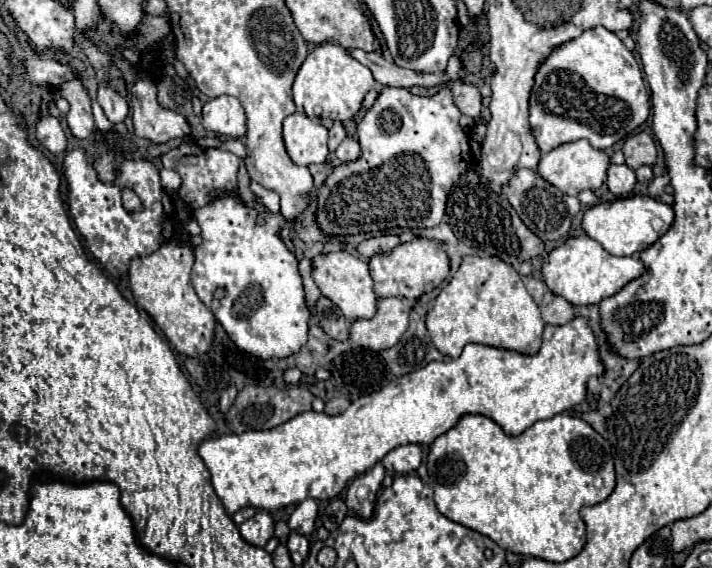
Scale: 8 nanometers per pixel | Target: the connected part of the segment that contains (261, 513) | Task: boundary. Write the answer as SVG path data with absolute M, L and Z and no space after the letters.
M257 510L257 514L251 520L241 524L239 532L241 538L247 540L249 544L263 548L273 538L273 518L265 510Z

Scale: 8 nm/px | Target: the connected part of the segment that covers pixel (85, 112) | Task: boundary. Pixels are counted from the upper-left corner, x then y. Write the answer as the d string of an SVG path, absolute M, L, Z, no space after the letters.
M73 76L71 80L65 80L63 84L59 84L59 94L67 98L67 102L71 104L67 122L69 122L73 136L87 138L95 130L95 122L91 114L91 96L85 84L81 82L81 78Z

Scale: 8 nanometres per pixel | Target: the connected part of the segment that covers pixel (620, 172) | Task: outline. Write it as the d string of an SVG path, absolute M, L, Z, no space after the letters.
M611 164L607 170L607 186L615 196L629 196L635 188L635 172L631 168Z

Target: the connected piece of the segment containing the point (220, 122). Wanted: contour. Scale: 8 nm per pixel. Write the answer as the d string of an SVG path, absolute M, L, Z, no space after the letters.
M227 94L217 96L203 106L201 124L215 134L233 136L233 138L243 138L247 132L245 110L241 102Z

